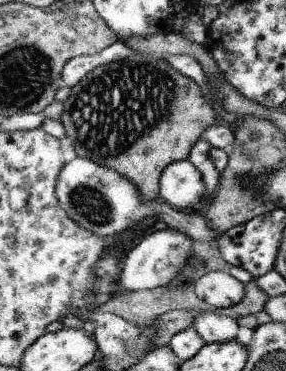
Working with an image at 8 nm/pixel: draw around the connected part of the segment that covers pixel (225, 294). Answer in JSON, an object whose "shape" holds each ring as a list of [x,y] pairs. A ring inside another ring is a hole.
{"shape":[[[210,267],[196,278],[194,292],[207,305],[222,311],[243,300],[245,285],[229,273]]]}

